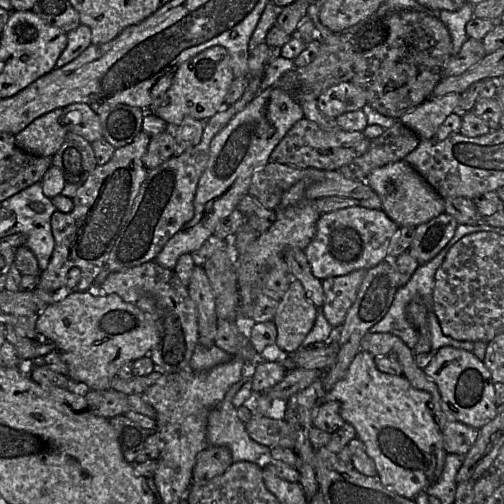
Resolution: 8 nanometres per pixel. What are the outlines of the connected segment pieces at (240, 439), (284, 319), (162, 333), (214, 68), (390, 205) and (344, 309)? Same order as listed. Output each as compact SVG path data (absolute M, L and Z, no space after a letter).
M246 361L242 366L242 378L232 385L224 399L217 404L208 416L207 444L210 446L226 446L230 449L233 463L246 461L256 463L260 467L268 466L273 460L268 446L254 441L246 431L245 424L237 416L237 408L247 401L253 392L252 377L259 363Z
M293 278L274 315L277 328L276 344L287 353L302 348L303 340L312 329L318 308L307 298L301 282Z
M150 260L139 266L111 273L96 291L107 295L116 294L123 301L150 316L156 328L158 341L148 356L159 372L171 374L190 369L193 352L199 344L197 311L188 288L174 270Z
M223 46L207 48L178 67L162 105L147 112L160 117L170 127L177 127L186 117L207 122L225 107L225 96L234 79L231 57L226 48Z
M404 159L374 169L366 182L381 199L383 211L399 227L417 227L445 212L444 198Z
M354 270L343 276L329 277L322 281L324 316L332 327L341 326L355 301L366 270Z

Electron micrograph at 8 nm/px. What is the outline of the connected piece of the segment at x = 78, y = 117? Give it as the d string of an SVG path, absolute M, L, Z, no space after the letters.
M74 103L62 108L60 123L67 132L78 134L89 143L103 137L98 114L85 103Z

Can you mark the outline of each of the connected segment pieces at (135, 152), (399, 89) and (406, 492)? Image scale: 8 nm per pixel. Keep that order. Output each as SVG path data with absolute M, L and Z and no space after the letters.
M141 131L130 144L115 149L112 158L104 165L96 169L88 178L79 185L73 201L73 209L68 213L58 210L51 216L51 232L54 238L54 249L47 268L40 273L37 288L54 293L64 285L65 277L71 268L78 268L81 272L81 278L77 287L72 290L76 292L88 291L93 285L97 275L100 273L103 265L126 222L135 198L139 192L140 186L147 175L147 169L143 163L143 157L147 151L151 137L144 131Z
M413 10L386 14L349 36L354 50L350 81L364 91L372 108L397 120L431 96L442 79L442 65L452 55L451 36L444 23Z
M360 350L353 358L345 376L326 393L326 401L340 403L341 417L354 426L357 438L364 443L366 453L376 464L381 483L400 496L415 499L420 492L426 491L439 479L447 456L442 433L430 409L431 395L414 388L403 375L381 372L374 360L375 356Z

